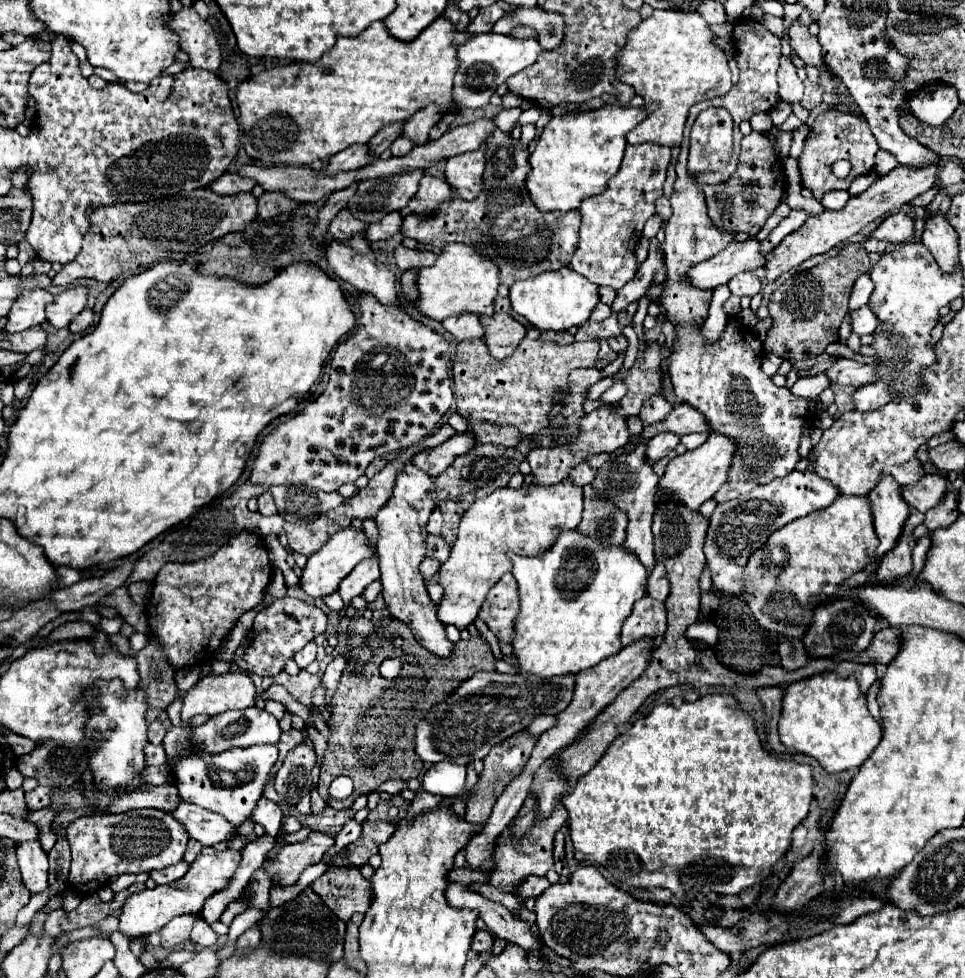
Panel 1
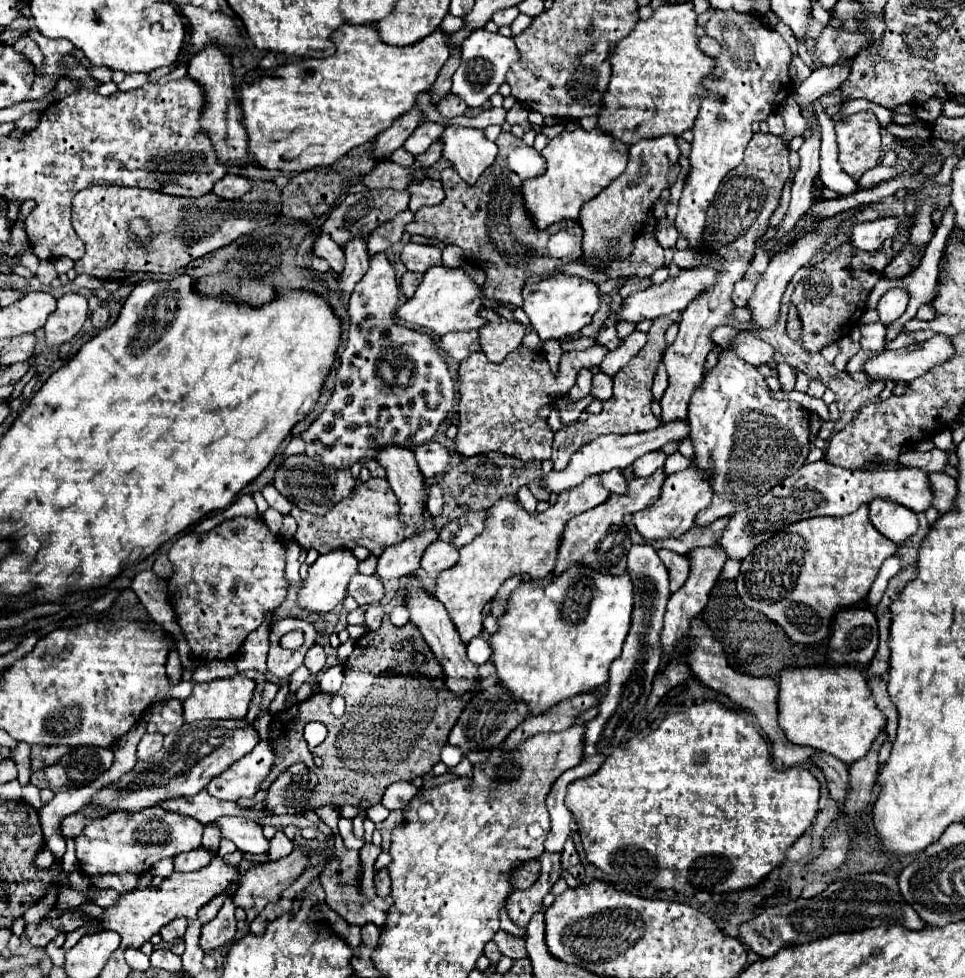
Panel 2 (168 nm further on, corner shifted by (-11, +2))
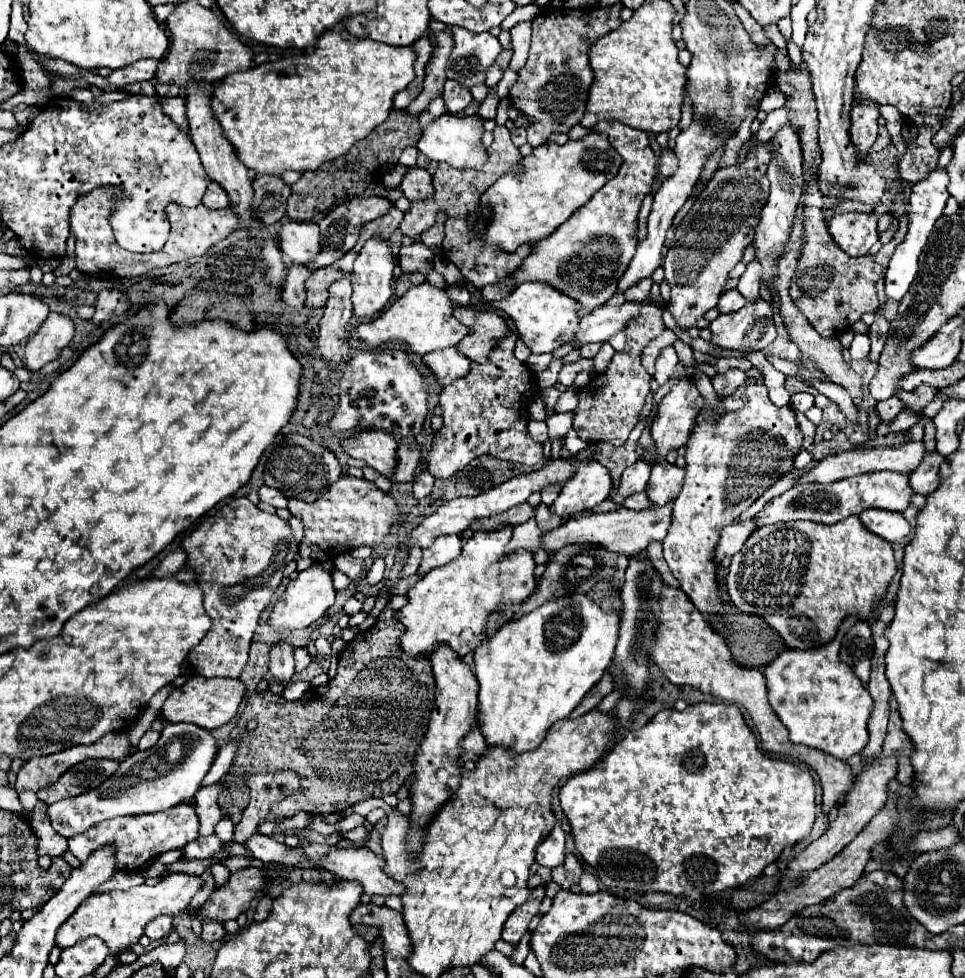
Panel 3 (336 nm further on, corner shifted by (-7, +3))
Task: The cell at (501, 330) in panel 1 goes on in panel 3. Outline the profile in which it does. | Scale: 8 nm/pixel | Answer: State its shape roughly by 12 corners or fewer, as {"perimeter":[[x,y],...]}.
{"perimeter":[[457,307],[455,317],[471,329],[457,349],[487,363],[497,341],[509,335],[505,319]]}

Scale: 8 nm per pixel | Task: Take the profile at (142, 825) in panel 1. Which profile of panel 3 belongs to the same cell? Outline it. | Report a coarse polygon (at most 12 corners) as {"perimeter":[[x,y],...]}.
{"perimeter":[[191,803],[115,817],[69,839],[83,863],[115,847],[119,871],[143,871],[199,837]]}

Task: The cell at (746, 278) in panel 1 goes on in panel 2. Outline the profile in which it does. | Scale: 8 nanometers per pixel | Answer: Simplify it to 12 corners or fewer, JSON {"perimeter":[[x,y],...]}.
{"perimeter":[[739,280],[733,288],[731,302],[745,306],[755,290],[751,280]]}

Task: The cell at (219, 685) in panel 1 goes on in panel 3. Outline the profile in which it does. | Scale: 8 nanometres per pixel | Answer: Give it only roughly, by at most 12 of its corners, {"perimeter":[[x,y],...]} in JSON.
{"perimeter":[[201,675],[161,707],[169,723],[217,729],[237,715],[241,679]]}

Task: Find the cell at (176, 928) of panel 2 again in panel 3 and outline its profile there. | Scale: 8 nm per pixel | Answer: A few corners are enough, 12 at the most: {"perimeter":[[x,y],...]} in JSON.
{"perimeter":[[157,917],[145,929],[149,939],[163,939],[173,931],[173,917]]}

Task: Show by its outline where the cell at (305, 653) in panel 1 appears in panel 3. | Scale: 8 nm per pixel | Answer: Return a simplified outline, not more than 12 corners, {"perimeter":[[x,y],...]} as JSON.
{"perimeter":[[305,647],[295,649],[295,669],[303,671],[311,663]]}

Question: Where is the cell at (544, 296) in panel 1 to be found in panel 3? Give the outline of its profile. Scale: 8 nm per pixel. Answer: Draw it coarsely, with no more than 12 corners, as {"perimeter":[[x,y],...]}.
{"perimeter":[[527,281],[493,303],[533,353],[573,341],[579,303]]}

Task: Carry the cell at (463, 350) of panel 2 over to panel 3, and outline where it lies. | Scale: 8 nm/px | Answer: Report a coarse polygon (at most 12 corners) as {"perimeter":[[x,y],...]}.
{"perimeter":[[457,347],[431,351],[423,363],[443,385],[463,377],[471,361]]}

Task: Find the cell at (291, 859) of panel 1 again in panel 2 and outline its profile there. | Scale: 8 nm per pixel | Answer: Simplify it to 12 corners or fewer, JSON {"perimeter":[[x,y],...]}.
{"perimeter":[[307,850],[257,864],[233,894],[247,922],[291,886],[309,862]]}

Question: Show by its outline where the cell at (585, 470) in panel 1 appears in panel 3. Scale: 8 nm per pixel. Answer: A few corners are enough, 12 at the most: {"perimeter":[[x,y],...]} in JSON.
{"perimeter":[[633,493],[623,501],[627,509],[647,509],[645,493]]}

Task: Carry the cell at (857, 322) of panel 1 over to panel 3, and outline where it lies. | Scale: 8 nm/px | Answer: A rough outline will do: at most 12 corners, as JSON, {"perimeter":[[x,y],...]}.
{"perimeter":[[943,169],[911,189],[909,231],[887,267],[885,293],[901,301],[949,199]]}

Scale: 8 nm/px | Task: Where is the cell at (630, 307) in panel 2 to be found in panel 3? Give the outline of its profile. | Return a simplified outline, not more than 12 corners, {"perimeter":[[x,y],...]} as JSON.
{"perimeter":[[643,303],[601,305],[581,319],[579,345],[609,341],[641,315]]}

